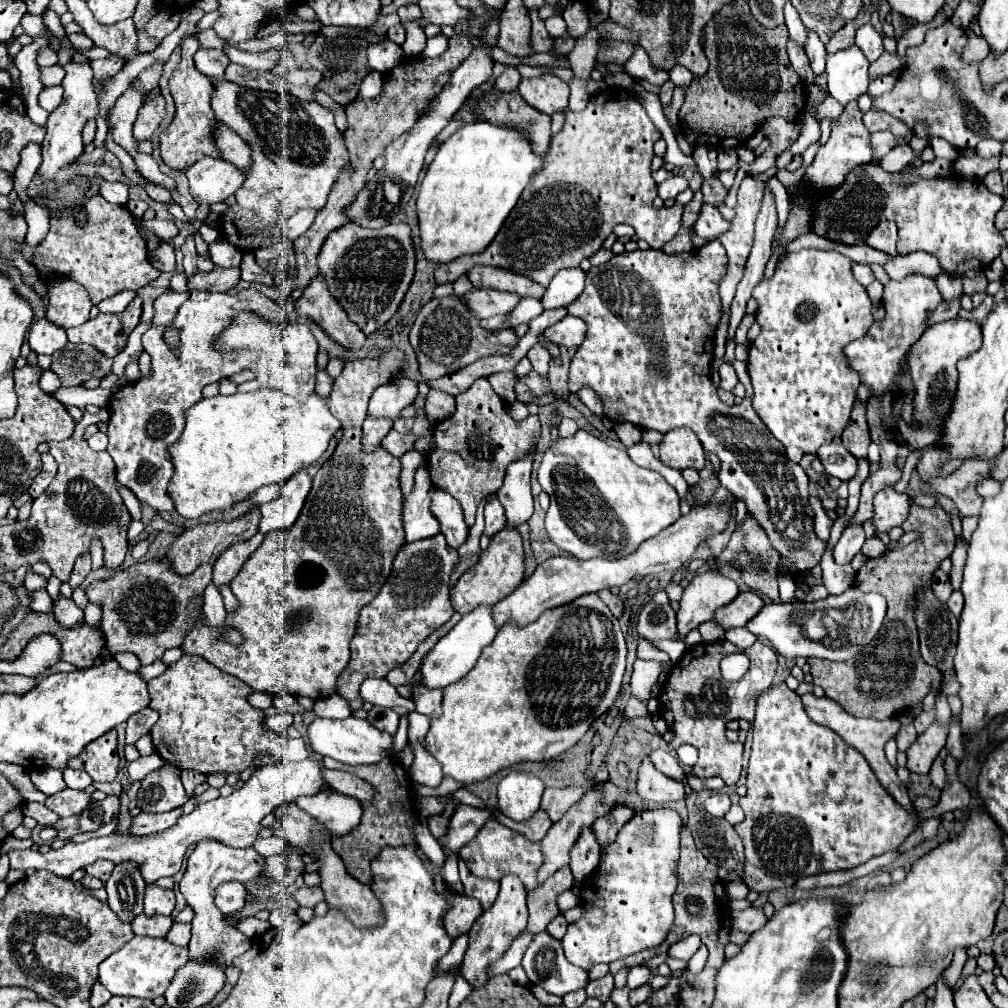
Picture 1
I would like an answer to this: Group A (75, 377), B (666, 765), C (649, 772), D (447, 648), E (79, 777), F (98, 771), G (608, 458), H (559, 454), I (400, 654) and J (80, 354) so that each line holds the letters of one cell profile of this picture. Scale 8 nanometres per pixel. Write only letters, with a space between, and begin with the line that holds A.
A J
B
C
D
E
F
G H
I

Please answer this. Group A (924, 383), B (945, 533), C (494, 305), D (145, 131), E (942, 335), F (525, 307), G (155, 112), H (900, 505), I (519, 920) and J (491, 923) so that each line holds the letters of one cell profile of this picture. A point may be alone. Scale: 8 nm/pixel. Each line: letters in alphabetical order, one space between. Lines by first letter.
A E
B
C
D G
F
H
I J

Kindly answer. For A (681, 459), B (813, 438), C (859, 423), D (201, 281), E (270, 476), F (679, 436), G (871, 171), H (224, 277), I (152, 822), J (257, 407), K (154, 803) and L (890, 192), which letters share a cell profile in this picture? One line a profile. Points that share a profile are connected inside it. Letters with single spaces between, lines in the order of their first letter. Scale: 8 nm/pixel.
A F
B
C
D H
E J
G L
I
K

